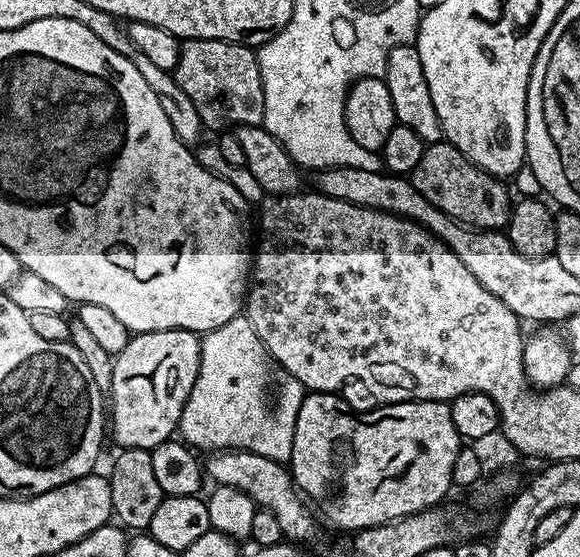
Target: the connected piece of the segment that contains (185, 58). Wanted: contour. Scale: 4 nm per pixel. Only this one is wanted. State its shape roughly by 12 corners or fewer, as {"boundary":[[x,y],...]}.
{"boundary":[[182,40],[172,75],[206,130],[265,120],[256,52]]}

